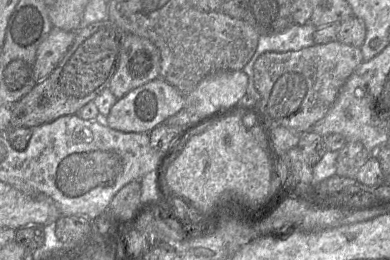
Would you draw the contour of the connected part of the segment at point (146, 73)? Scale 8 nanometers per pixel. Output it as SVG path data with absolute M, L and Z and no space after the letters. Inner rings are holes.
M125 34L120 47L119 63L108 85L120 99L131 90L159 77L160 51L148 39Z

